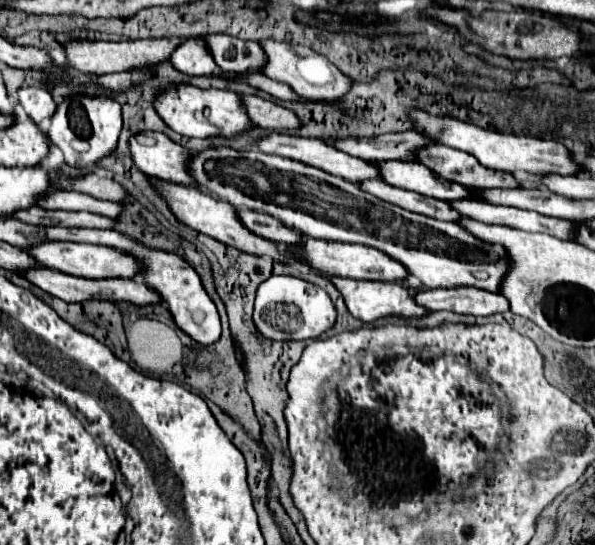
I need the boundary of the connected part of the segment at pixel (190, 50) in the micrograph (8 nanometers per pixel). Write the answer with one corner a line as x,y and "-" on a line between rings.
197,38
185,40
171,56
171,62
177,70
193,76
201,74
213,74
217,70
217,64
213,64
213,56
209,56
209,48
201,44

